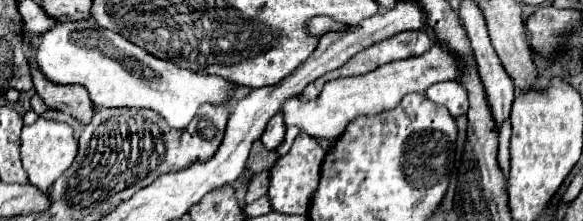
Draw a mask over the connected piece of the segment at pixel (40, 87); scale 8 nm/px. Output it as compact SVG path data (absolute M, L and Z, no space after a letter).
M21 30L21 42L23 42L23 46L25 46L27 54L29 54L29 66L31 66L31 76L33 76L35 90L45 100L45 104L49 108L61 110L61 112L77 118L83 124L91 122L93 108L91 108L91 100L89 100L87 90L83 86L79 86L79 84L57 84L57 82L51 82L37 66L35 46L31 44L29 32Z

